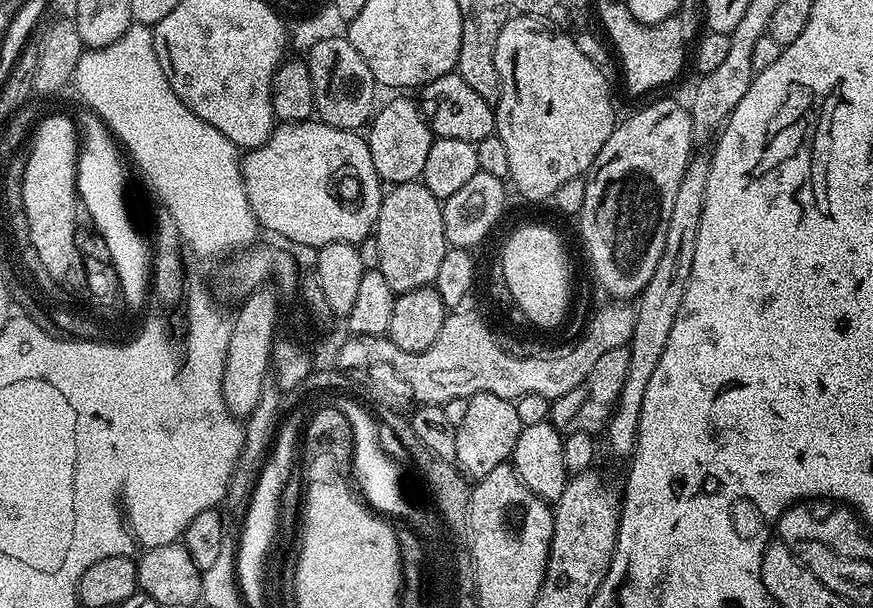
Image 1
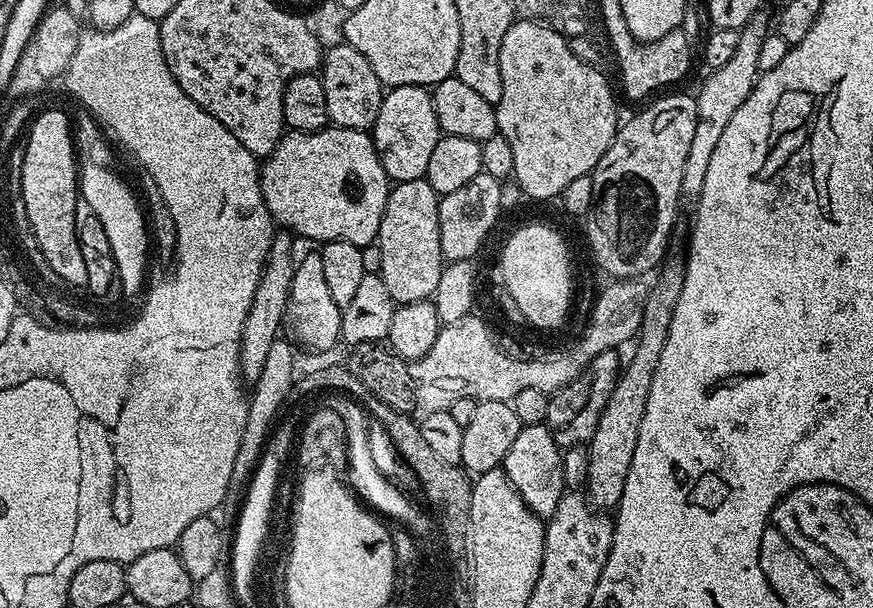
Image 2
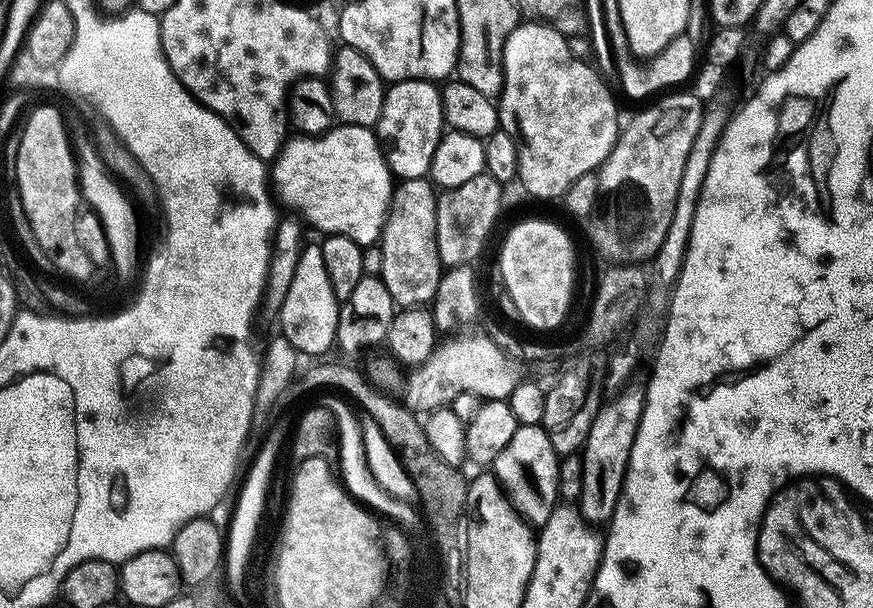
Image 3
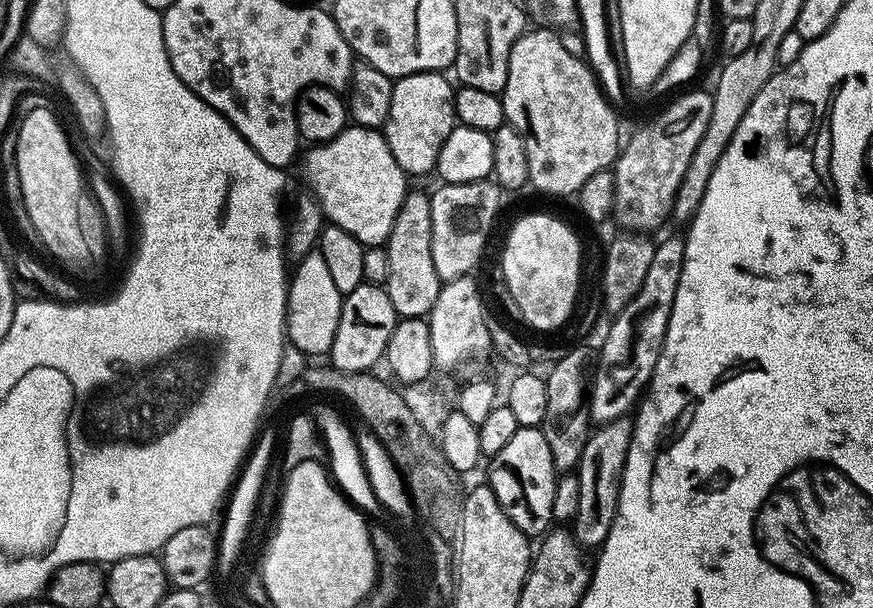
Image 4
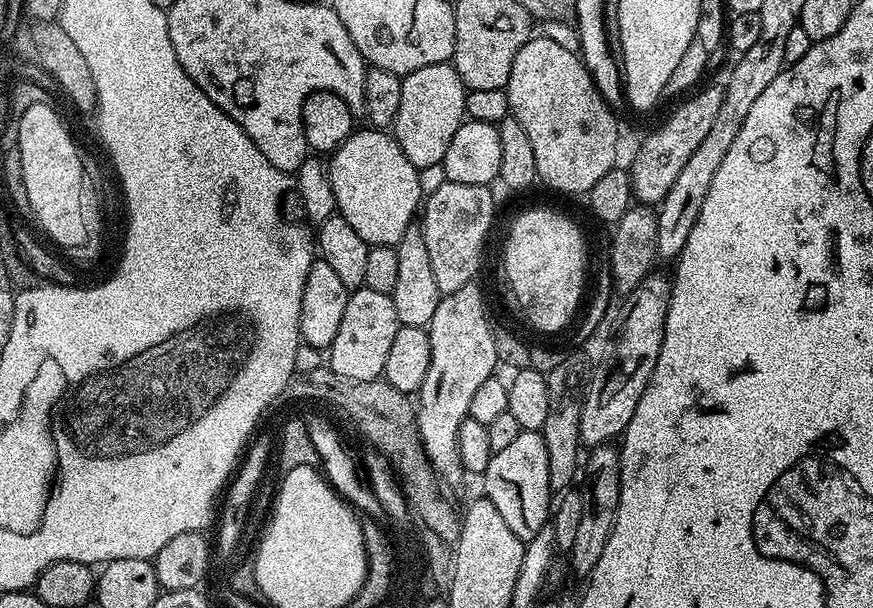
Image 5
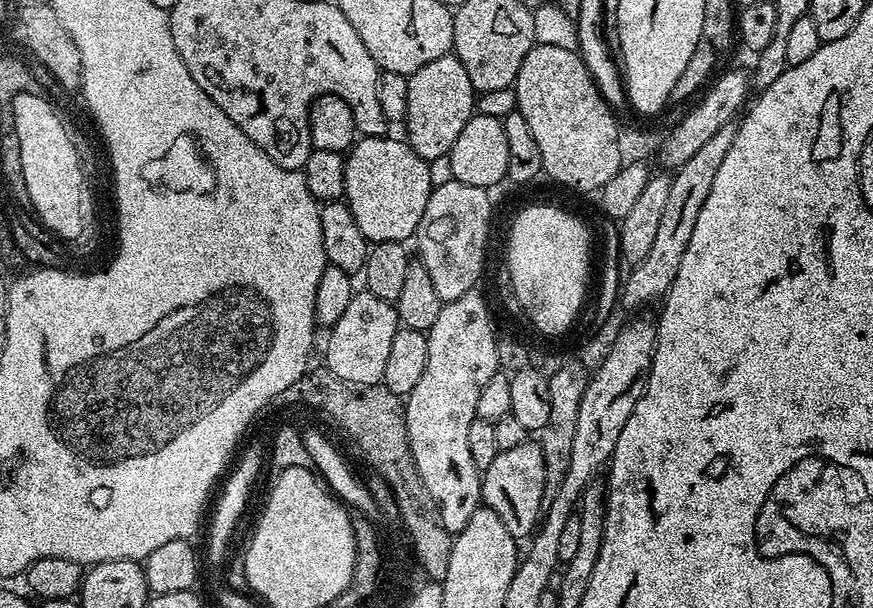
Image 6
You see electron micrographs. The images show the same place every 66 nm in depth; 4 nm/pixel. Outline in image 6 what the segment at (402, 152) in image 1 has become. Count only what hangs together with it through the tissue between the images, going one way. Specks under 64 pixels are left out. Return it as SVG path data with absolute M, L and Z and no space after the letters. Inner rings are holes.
M453 53L426 63L421 70L412 73L408 77L406 114L402 121L403 127L408 127L408 147L424 160L443 161L452 151L454 142L458 142L462 126L466 126L476 112L477 95L470 82L470 74L466 74L466 68Z

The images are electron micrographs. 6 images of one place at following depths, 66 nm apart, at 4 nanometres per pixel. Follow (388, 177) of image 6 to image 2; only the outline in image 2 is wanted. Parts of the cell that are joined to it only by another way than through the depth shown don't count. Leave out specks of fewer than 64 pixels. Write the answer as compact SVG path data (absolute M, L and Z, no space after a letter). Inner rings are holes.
M329 126L318 132L289 131L272 155L263 161L260 189L273 221L291 230L297 237L309 236L312 240L320 240L319 242L348 240L362 249L379 237L390 181L367 131Z

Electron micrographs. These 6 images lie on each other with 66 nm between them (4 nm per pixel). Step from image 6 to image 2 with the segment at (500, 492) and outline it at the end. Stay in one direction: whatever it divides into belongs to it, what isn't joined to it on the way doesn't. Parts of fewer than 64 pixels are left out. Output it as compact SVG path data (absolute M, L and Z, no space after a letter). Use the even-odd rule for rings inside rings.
M547 423L525 424L521 427L518 438L514 438L514 446L510 446L502 465L514 490L518 490L531 512L541 518L552 516L558 502L566 495L561 455L562 450L554 442Z

